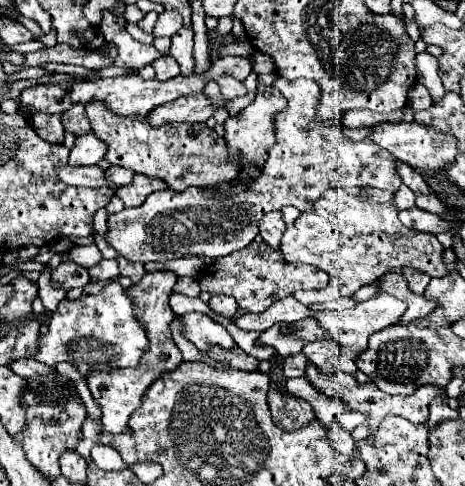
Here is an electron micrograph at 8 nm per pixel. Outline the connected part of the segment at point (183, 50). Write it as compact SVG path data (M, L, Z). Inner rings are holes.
M183 27L171 39L171 55L179 61L183 75L191 75L195 69L195 61L191 59L189 49L193 49L193 31Z

